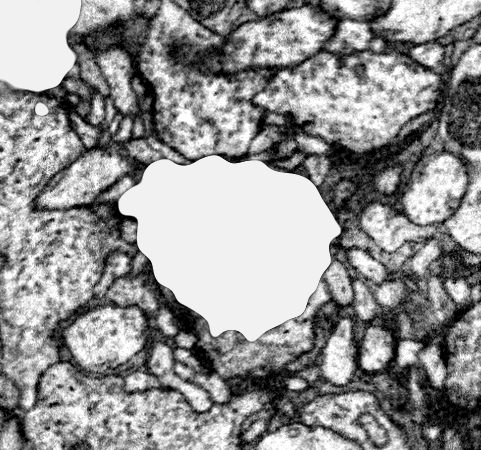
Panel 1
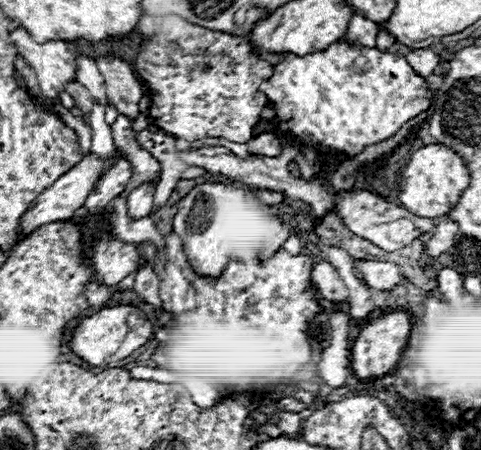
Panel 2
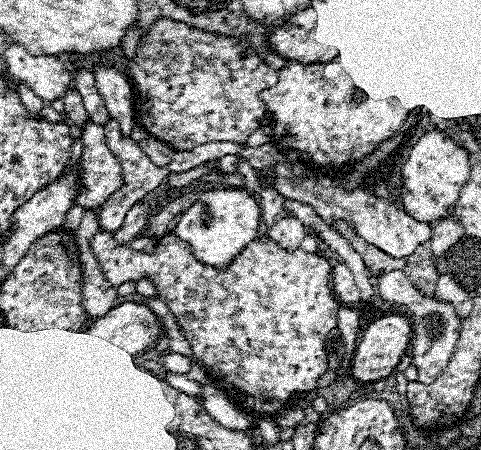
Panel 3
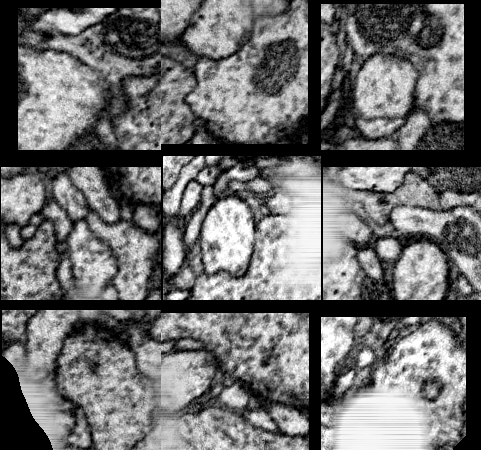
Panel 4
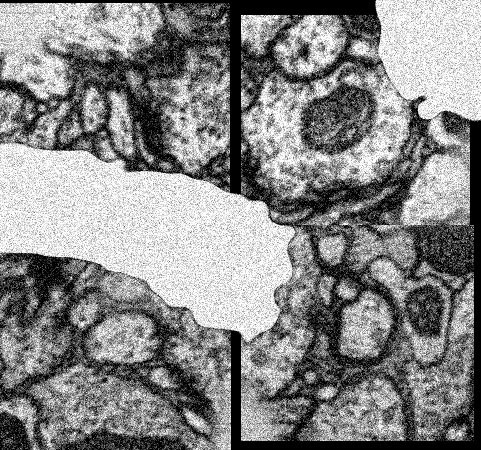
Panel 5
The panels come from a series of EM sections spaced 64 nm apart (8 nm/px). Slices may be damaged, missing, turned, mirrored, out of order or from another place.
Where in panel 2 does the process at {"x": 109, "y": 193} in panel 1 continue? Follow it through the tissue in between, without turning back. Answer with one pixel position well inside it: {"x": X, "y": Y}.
{"x": 113, "y": 183}

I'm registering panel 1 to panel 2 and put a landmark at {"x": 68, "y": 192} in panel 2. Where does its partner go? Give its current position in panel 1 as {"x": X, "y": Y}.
{"x": 70, "y": 188}

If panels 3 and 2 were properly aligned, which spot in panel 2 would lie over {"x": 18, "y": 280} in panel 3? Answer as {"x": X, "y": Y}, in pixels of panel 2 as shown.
{"x": 14, "y": 270}

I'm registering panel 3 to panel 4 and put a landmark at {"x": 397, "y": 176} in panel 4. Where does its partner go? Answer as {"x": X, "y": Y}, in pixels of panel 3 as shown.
{"x": 408, "y": 243}

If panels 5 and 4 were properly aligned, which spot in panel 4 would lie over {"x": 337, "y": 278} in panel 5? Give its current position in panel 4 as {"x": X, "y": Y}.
{"x": 374, "y": 245}

